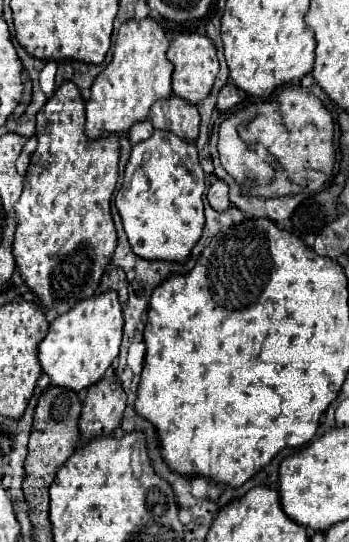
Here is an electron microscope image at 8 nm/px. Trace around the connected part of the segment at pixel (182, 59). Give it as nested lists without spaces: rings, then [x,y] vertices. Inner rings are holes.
[[[180,33],[176,39],[172,39],[168,47],[168,61],[174,65],[174,71],[172,71],[172,95],[174,97],[180,97],[188,103],[198,103],[206,99],[218,75],[218,57],[216,57],[214,43],[206,35]]]

